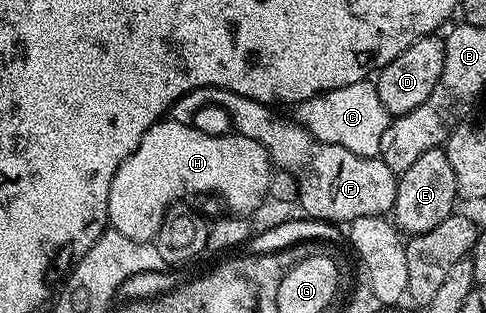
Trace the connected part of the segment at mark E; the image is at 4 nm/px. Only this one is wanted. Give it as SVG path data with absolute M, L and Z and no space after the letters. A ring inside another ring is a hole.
M446 148L425 151L413 162L409 171L398 174L395 182L395 207L393 220L395 228L404 235L433 231L441 219L450 217L456 208L455 197L459 193L453 167L449 167ZM455 205L455 206L454 206Z

